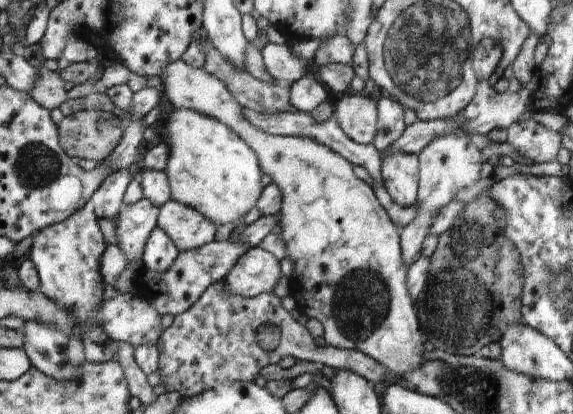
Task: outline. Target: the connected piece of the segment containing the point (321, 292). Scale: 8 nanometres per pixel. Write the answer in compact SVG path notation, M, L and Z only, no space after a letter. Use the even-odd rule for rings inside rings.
M182 60L172 61L163 68L158 78L162 94L174 108L198 111L218 119L240 135L255 151L263 174L268 174L271 182L278 185L282 193L279 235L286 244L286 257L294 262L294 270L289 278L289 295L294 297L294 293L306 284L318 288L314 296L320 296L318 300L321 300L321 310L326 320L323 337L327 344L337 349L358 349L397 375L415 369L422 362L422 340L421 330L418 330L419 317L406 282L408 267L402 257L402 235L376 198L374 188L356 176L352 169L354 164L316 139L269 135L255 127L243 117L246 110L240 106L235 95L204 67L197 69Z

